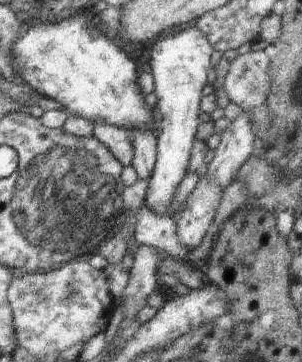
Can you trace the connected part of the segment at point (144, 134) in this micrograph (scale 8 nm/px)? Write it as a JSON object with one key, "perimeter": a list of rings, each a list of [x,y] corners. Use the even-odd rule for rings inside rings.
{"perimeter":[[[129,130],[135,155],[132,166],[138,180],[148,180],[157,159],[157,133],[153,130]]]}

